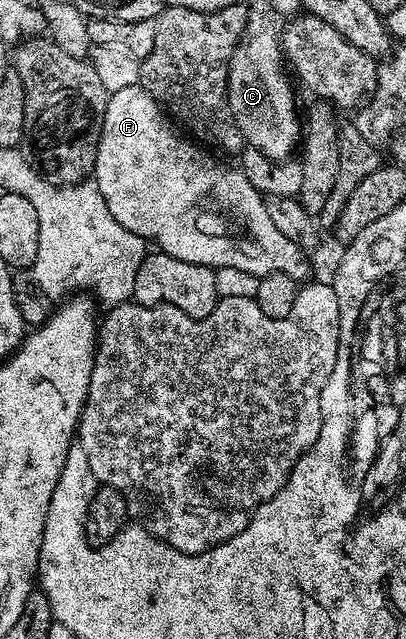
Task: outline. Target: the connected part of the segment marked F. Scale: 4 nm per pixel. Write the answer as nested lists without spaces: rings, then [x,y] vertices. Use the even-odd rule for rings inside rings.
[[[143,86],[122,88],[122,92],[109,94],[96,153],[94,181],[118,224],[149,243],[157,242],[163,253],[190,264],[242,268],[242,272],[257,276],[282,272],[291,278],[303,279],[308,270],[304,263],[305,253],[282,236],[278,228],[274,228],[268,202],[250,184],[250,180],[246,180],[243,170],[211,158],[208,155],[211,153],[195,141],[179,138],[171,125],[173,123],[166,117],[160,103],[154,101]]]

